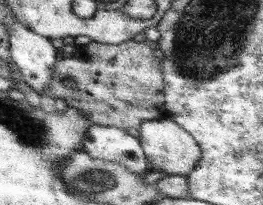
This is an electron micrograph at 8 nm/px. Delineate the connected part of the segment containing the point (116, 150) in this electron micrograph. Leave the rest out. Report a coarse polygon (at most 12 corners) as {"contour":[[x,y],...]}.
{"contour":[[93,127],[83,150],[130,172],[150,169],[140,139],[124,129]]}

